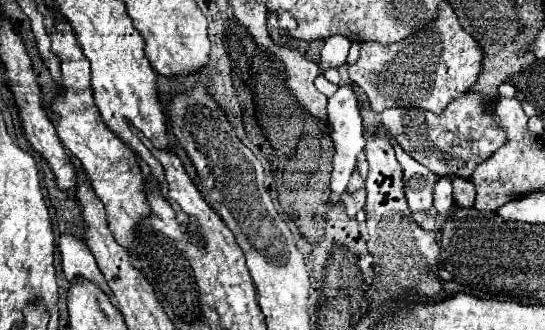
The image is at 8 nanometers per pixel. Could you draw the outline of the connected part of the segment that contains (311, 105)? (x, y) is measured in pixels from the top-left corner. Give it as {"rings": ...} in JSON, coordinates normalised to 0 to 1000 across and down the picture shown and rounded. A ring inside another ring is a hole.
{"rings":[[[503,158],[521,194],[525,194],[525,218],[528,218],[528,261],[532,273],[543,285],[547,309],[580,358],[598,364],[598,291],[591,291],[580,261],[576,261],[576,236],[583,230],[583,194],[561,182],[558,170],[550,170],[547,158]]]}

